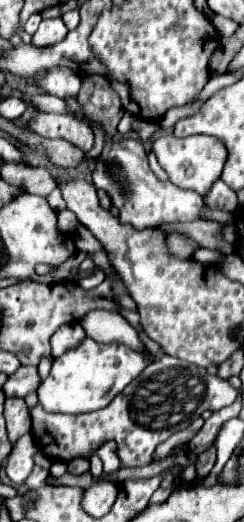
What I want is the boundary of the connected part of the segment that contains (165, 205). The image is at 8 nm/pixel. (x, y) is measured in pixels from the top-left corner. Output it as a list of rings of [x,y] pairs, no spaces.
[[[127,138],[121,144],[115,144],[113,140],[105,142],[103,152],[93,170],[93,184],[109,194],[113,206],[117,206],[121,212],[121,220],[125,224],[135,226],[137,230],[149,226],[155,228],[163,222],[197,220],[203,208],[203,198],[197,192],[183,190],[171,182],[157,180],[147,164],[143,144],[133,138]]]

